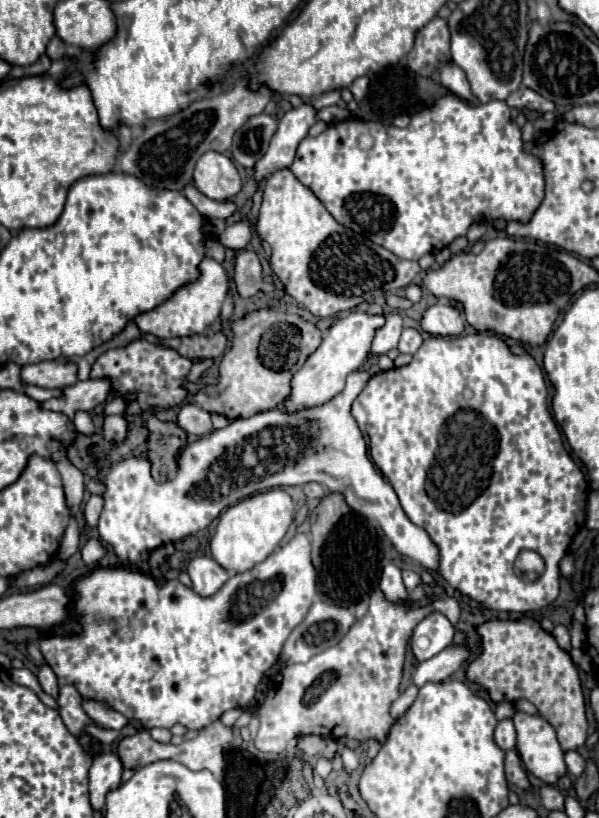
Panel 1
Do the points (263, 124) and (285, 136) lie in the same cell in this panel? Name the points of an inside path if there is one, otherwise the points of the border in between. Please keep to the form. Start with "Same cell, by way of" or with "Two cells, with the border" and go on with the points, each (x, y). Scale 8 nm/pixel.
Two cells, with the border (252, 171), (257, 162), (269, 149), (272, 137), (277, 131), (277, 119)

